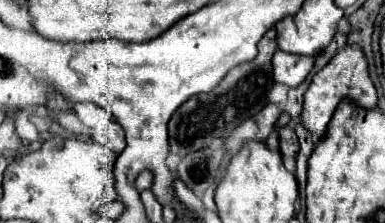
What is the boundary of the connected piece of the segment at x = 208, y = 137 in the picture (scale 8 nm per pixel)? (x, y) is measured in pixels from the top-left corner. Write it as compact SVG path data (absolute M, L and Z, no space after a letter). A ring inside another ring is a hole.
M270 28L264 38L258 42L258 56L250 62L244 62L230 70L226 78L208 94L208 96L194 96L184 102L178 112L168 122L168 140L170 140L170 158L168 166L174 170L176 164L190 154L190 150L202 150L210 142L224 138L244 120L258 114L268 104L268 92L274 84L272 80L272 56L278 50L276 46L276 30ZM206 100L208 102L206 102Z

